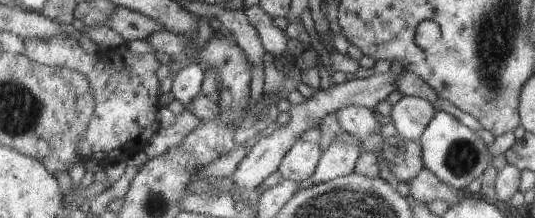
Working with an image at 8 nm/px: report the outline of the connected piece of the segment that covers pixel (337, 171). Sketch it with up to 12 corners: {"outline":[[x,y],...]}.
{"outline":[[336,137],[321,152],[313,185],[354,172],[358,138]]}

